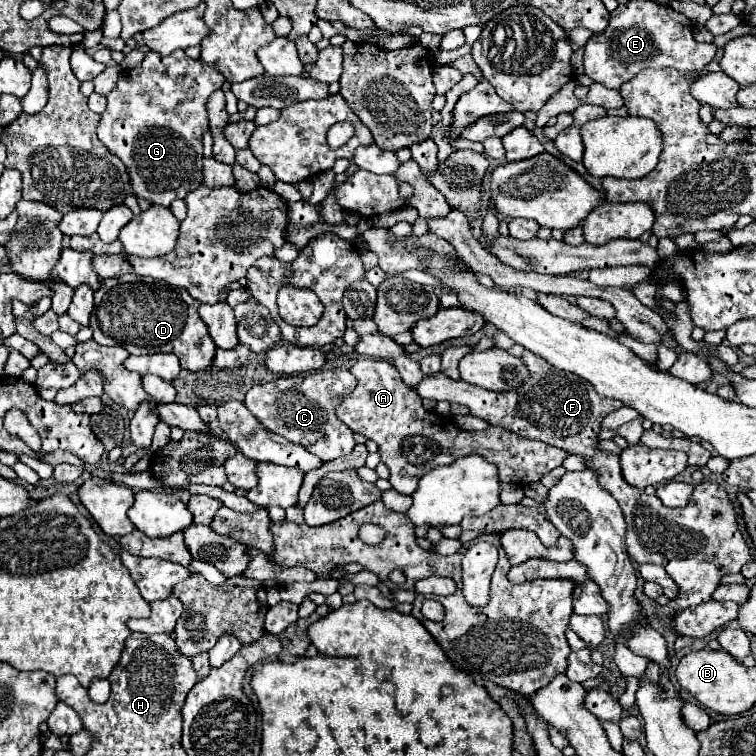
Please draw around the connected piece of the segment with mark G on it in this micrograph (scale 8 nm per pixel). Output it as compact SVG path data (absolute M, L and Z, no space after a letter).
M150 51L138 67L122 71L116 87L106 97L108 107L98 123L98 139L126 165L136 197L170 207L174 199L184 199L188 191L202 185L202 135L208 131L206 101L224 81L216 65L202 65L202 61L188 57L184 51L174 51L166 57Z

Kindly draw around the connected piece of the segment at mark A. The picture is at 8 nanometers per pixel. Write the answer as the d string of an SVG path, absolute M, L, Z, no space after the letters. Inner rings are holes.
M358 359L350 373L358 379L358 385L336 409L336 415L352 431L358 431L378 443L378 453L382 457L382 463L388 465L390 483L398 493L412 495L424 473L440 465L450 465L458 457L468 457L474 453L482 455L486 461L498 467L500 481L514 485L538 481L544 473L562 465L566 457L566 451L558 447L530 441L502 427L488 425L484 431L464 431L456 427L456 423L448 419L444 421L434 411L426 411L422 407L422 399L418 397L416 389L410 389L394 369L394 365L388 361ZM426 439L438 445L438 453L430 453L426 449Z

